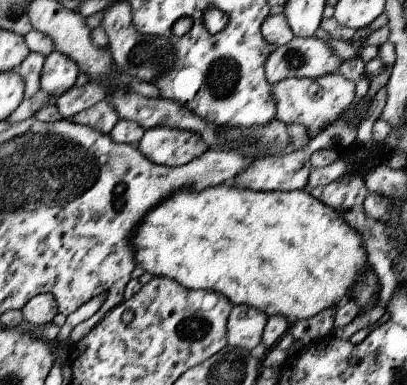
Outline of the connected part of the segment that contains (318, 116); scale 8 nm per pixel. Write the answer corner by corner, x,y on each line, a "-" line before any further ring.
340,73
327,74
317,79
286,79
272,87
277,106
275,119
284,125
301,124
308,131
310,139
338,119
356,99
355,83

